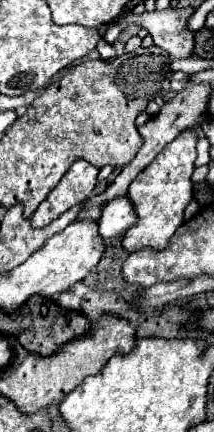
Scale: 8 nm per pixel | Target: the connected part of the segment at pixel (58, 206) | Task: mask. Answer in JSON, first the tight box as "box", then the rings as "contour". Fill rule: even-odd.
{"box":[31,160,99,228],"contour":[[[77,160],[61,178],[61,182],[49,192],[49,196],[39,204],[37,212],[31,216],[33,228],[43,228],[57,220],[69,208],[85,202],[97,184],[99,170],[85,160]]]}

